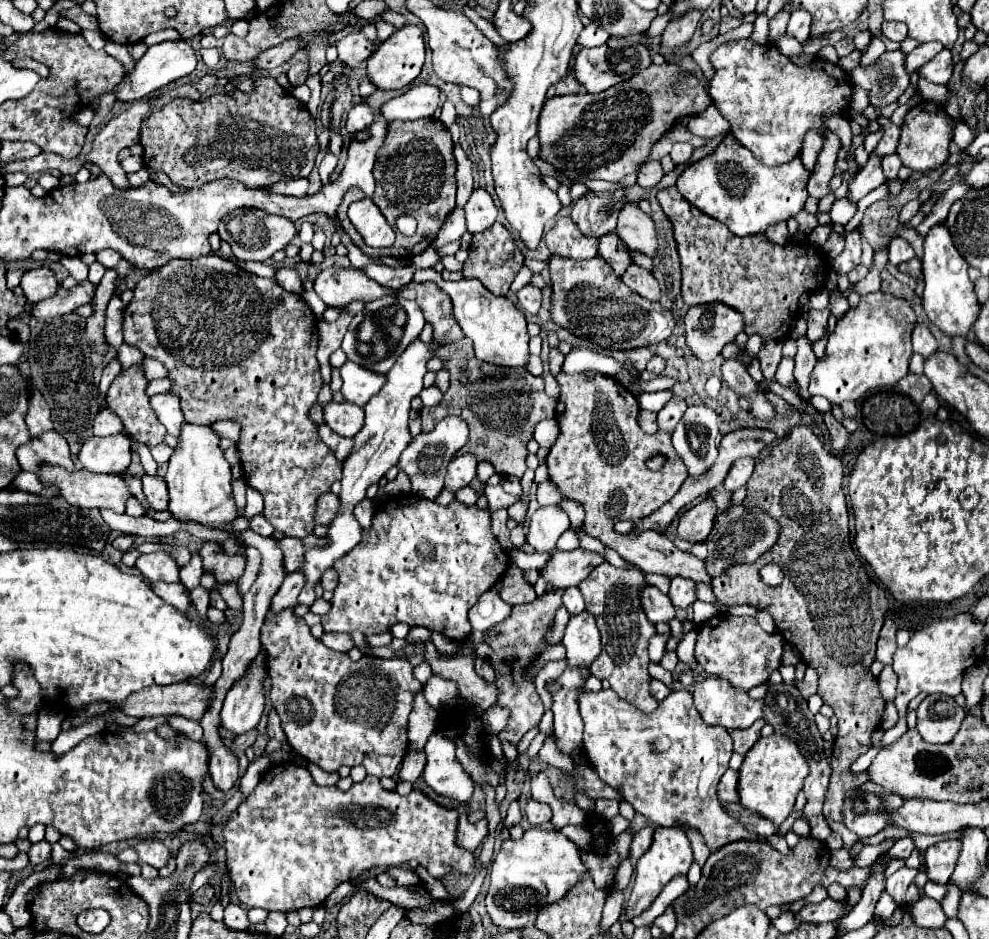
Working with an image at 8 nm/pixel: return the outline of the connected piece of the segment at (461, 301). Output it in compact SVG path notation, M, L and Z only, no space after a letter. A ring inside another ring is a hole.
M435 269L416 270L413 281L433 281L437 283L453 301L455 319L461 325L463 333L473 341L475 357L479 361L487 361L501 367L525 367L529 361L529 333L525 315L509 303L505 297L495 297L479 279L463 279L463 281L445 281Z

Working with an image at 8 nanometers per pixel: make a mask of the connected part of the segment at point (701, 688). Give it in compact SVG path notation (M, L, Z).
M707 677L701 683L695 683L693 687L693 699L695 699L695 707L701 715L701 719L707 725L721 725L725 729L747 729L751 727L757 719L763 717L761 711L761 701L751 699L745 691L739 691L735 687L731 687L731 683L727 683L725 679L715 679L715 677Z

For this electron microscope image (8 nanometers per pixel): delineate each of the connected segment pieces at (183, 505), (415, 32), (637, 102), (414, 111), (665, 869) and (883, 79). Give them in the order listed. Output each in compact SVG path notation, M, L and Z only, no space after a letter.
M183 423L177 447L167 465L165 483L169 489L169 511L179 521L199 521L223 531L229 531L229 523L239 517L231 491L231 469L219 447L221 437L211 425Z
M405 25L397 29L389 39L381 41L371 57L367 59L367 77L369 81L383 91L391 89L403 89L407 87L419 73L425 61L425 45L423 45L423 33L415 25Z
M673 63L649 65L647 77L635 75L603 93L577 93L565 97L551 97L545 101L539 115L539 159L551 163L555 171L569 177L571 181L621 181L627 173L635 173L639 163L649 155L651 145L663 137L679 117L699 115L711 105L711 97L703 93L701 83L683 67Z
M423 83L383 103L379 113L385 121L399 121L399 119L407 121L407 119L419 119L419 117L433 117L437 103L439 103L439 89Z
M657 827L649 851L637 861L635 883L633 883L633 889L631 889L631 897L625 903L625 919L631 921L635 915L649 909L651 903L661 893L661 889L665 887L665 883L673 875L679 875L679 873L685 875L689 871L691 863L693 863L693 849L691 849L689 839L685 837L685 833L681 829L673 829L673 827L671 829L669 827Z
M885 51L875 65L863 69L855 67L853 73L863 73L859 85L867 91L873 107L885 107L895 103L909 87L909 75L905 71L905 55L901 51Z

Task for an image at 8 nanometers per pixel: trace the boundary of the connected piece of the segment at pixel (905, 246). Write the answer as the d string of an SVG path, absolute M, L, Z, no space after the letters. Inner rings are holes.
M901 237L891 239L891 243L889 243L889 263L899 265L899 263L905 263L913 257L915 257L915 251L905 239L901 239Z

